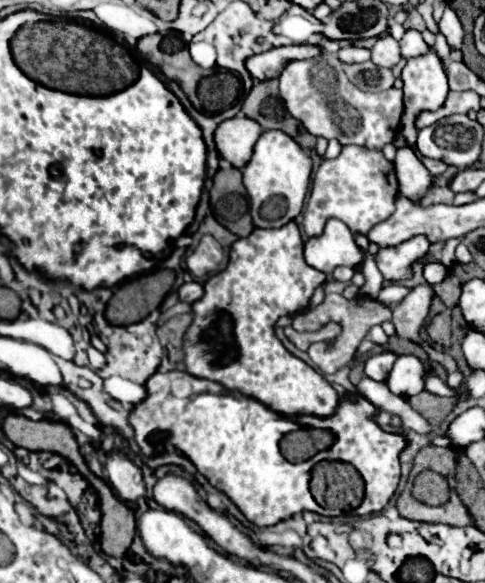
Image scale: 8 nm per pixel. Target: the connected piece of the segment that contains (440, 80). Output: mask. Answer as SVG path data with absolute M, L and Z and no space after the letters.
M428 51L426 55L418 55L408 59L406 67L402 69L402 81L404 81L404 119L402 119L402 135L406 137L406 141L410 145L416 145L416 129L414 129L414 119L420 111L428 109L428 111L436 111L438 107L444 105L444 99L448 95L448 75L444 69L444 61L442 57L438 57L438 53Z

